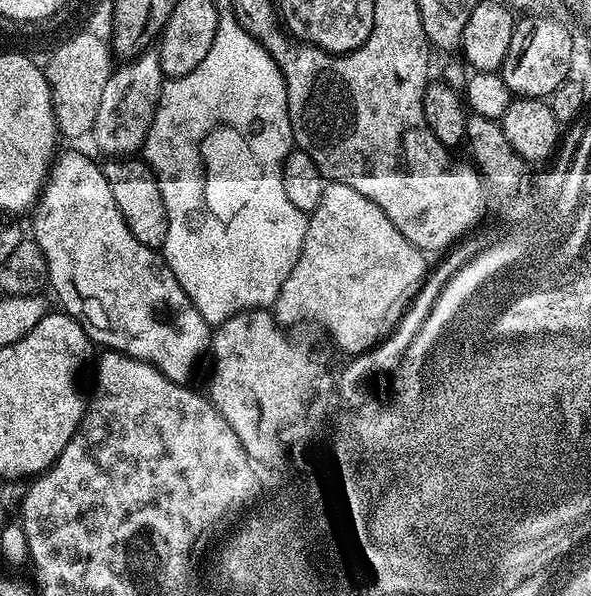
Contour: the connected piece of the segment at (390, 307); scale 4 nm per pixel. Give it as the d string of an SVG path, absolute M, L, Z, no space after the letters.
M328 181L326 185L319 194L315 211L310 211L301 256L293 264L293 272L289 272L285 284L281 284L273 313L276 323L283 328L302 318L307 322L319 321L348 356L356 356L371 350L395 330L427 277L429 264L423 259L424 251L405 240L373 200L365 200L361 192L340 182Z

